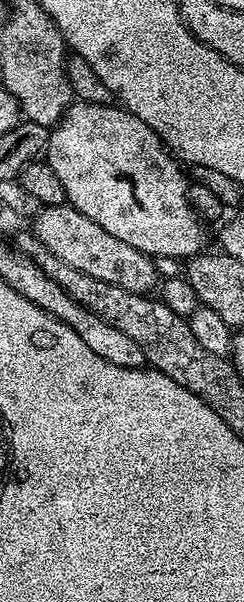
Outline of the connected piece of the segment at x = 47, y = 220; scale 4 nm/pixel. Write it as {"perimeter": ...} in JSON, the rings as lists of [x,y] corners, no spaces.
{"perimeter":[[[68,203],[42,207],[32,217],[31,224],[32,235],[51,254],[55,254],[60,264],[71,266],[91,278],[141,294],[146,291],[145,284],[151,283],[158,275],[150,257],[135,250],[135,246],[127,246],[127,242],[119,242],[119,238],[107,234],[103,226],[91,222],[91,218],[79,214],[79,210]]]}

